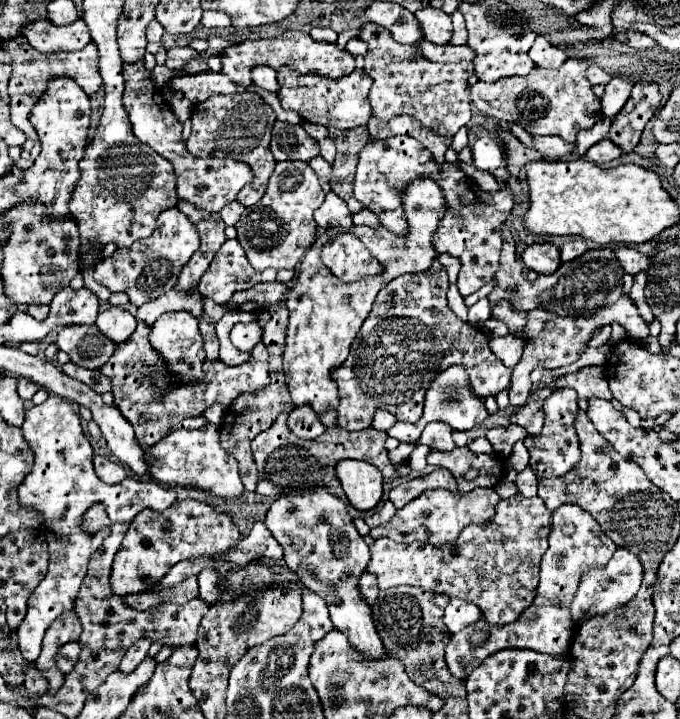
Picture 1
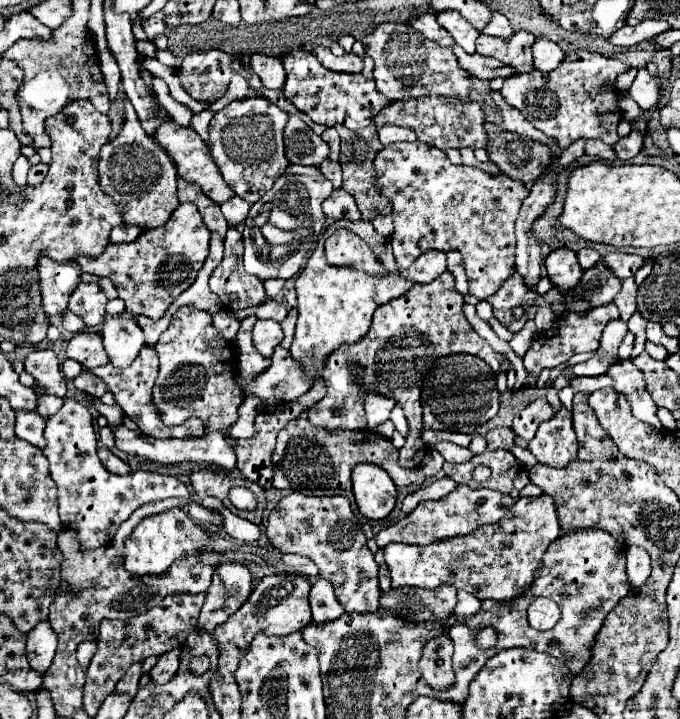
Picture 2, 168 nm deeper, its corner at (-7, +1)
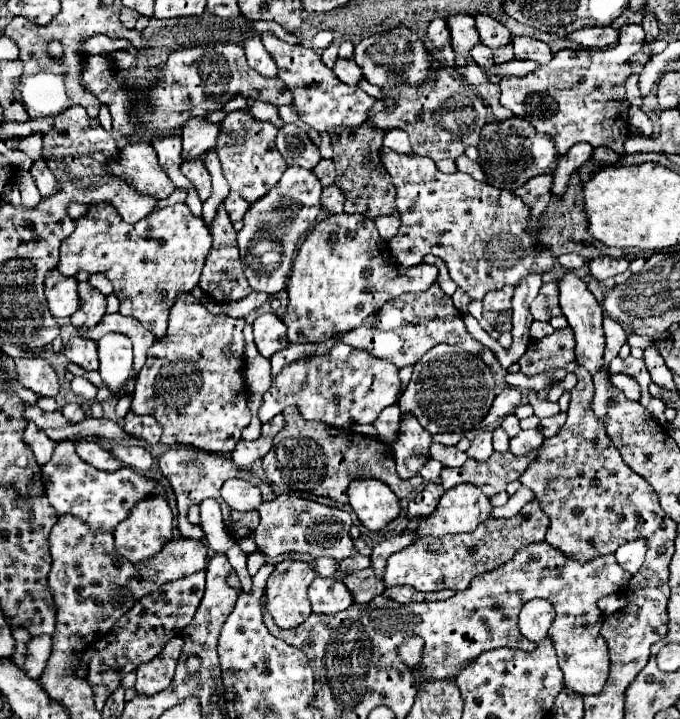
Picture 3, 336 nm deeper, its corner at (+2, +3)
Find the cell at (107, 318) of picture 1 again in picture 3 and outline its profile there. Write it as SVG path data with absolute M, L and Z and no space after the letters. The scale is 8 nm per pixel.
M106 333L98 339L98 355L100 355L100 375L104 383L118 393L130 377L132 369L132 343L122 333Z

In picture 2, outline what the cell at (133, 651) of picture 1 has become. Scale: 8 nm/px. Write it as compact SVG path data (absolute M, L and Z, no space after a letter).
M133 663L133 667L129 667L127 675L117 683L117 693L133 699L139 689L139 679L141 679L141 663Z

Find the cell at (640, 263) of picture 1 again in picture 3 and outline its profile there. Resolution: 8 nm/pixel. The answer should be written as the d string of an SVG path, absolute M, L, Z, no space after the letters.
M596 257L590 261L590 273L598 279L604 281L608 277L614 277L618 273L624 273L630 267L630 261L626 257Z

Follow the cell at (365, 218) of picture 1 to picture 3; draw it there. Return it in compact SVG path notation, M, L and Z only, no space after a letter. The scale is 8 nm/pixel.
M379 216L376 217L376 221L374 221L374 225L376 225L376 229L380 231L380 237L384 239L384 241L390 241L394 235L396 235L396 231L398 231L398 225L400 223L400 219L395 216Z

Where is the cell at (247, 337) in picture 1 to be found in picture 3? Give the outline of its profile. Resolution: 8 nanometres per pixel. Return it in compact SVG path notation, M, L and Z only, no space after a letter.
M274 313L260 315L252 323L252 327L254 327L254 343L262 357L272 357L276 351L288 345L286 325Z

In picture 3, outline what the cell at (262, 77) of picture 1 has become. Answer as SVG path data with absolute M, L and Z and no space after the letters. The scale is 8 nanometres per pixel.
M252 37L244 43L244 51L246 51L246 59L248 65L258 71L262 77L276 77L278 67L274 63L274 59L270 57L270 53L264 49L260 37Z

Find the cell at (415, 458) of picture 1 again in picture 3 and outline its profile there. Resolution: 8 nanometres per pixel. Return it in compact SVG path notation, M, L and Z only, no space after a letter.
M428 459L428 461L424 463L424 467L420 469L420 475L422 475L422 479L426 479L426 481L436 481L438 475L440 475L440 469L442 469L442 465L440 465L438 461Z

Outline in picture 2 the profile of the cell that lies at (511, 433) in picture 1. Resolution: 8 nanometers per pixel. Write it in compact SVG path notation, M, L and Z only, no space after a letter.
M497 427L497 429L491 429L485 439L487 439L487 449L489 451L495 451L495 449L511 449L513 445L513 437L515 433L507 427Z

